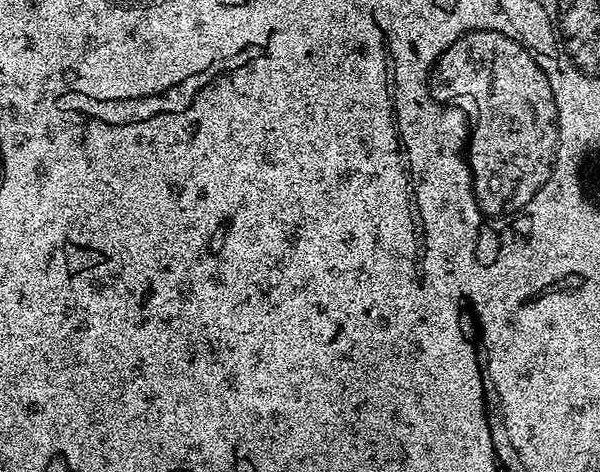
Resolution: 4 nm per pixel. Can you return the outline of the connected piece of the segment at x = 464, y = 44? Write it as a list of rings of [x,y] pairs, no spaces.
[[[468,25],[468,29],[460,29],[432,61],[428,61],[428,69],[424,73],[424,93],[427,101],[432,101],[436,109],[444,109],[444,113],[458,115],[458,123],[462,123],[464,137],[456,142],[460,145],[460,162],[468,169],[468,193],[472,193],[472,205],[476,205],[476,213],[480,217],[482,227],[486,231],[494,231],[502,235],[508,228],[522,223],[524,213],[528,213],[528,205],[548,189],[548,181],[556,177],[556,165],[560,165],[560,145],[564,145],[564,129],[560,126],[560,100],[552,90],[552,77],[548,77],[548,69],[540,65],[540,57],[536,57],[536,49],[520,41],[520,37],[512,37],[512,33],[504,33],[504,29],[496,29],[493,25]]]

